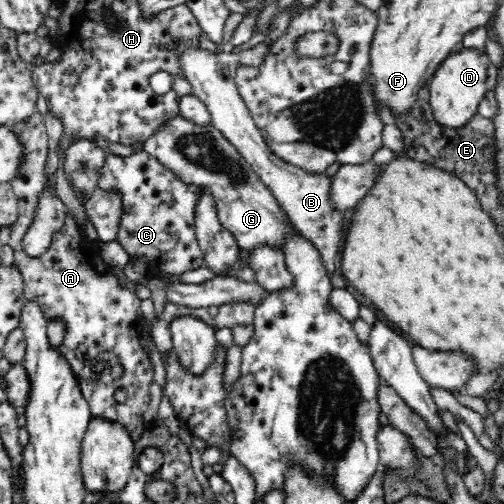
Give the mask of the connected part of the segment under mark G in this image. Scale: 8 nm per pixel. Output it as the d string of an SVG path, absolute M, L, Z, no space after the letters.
M180 116L162 126L142 146L147 153L156 155L158 161L176 171L182 181L196 183L196 186L214 193L220 222L234 233L240 248L248 253L252 254L262 246L284 253L288 238L294 234L301 236L296 223L258 177L252 164L214 125L192 125Z

